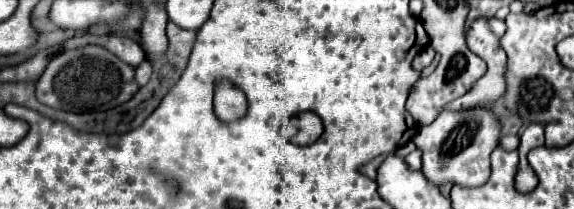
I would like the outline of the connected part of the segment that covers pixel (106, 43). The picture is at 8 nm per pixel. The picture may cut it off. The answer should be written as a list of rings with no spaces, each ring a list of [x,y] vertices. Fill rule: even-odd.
[[[83,34],[83,42],[85,44],[97,44],[97,46],[103,46],[103,48],[111,50],[119,60],[127,62],[133,68],[137,68],[145,60],[143,48],[127,36],[91,36],[91,34]]]

